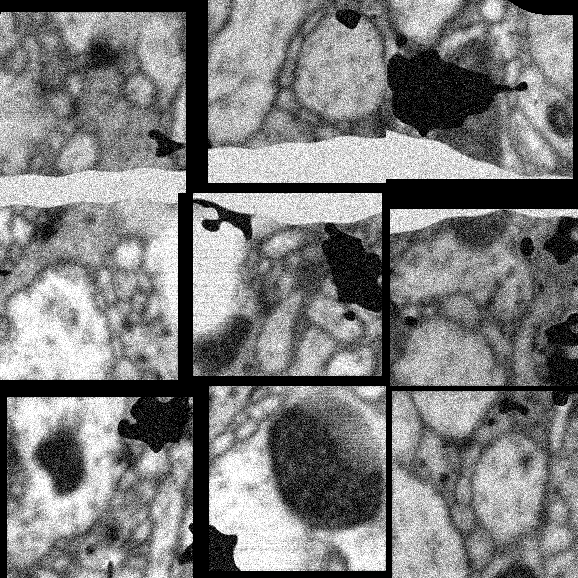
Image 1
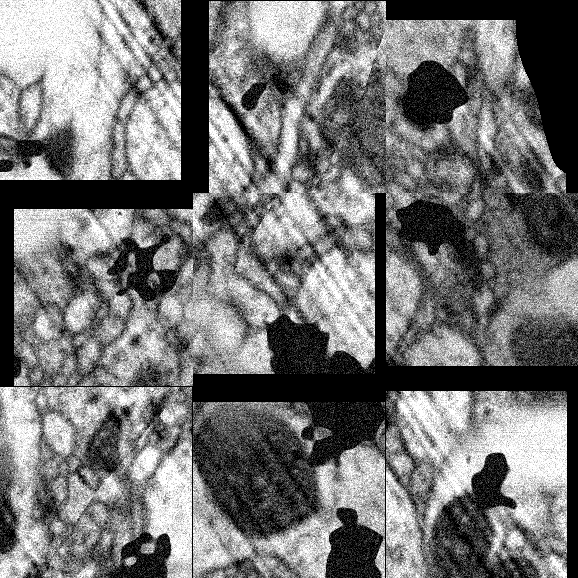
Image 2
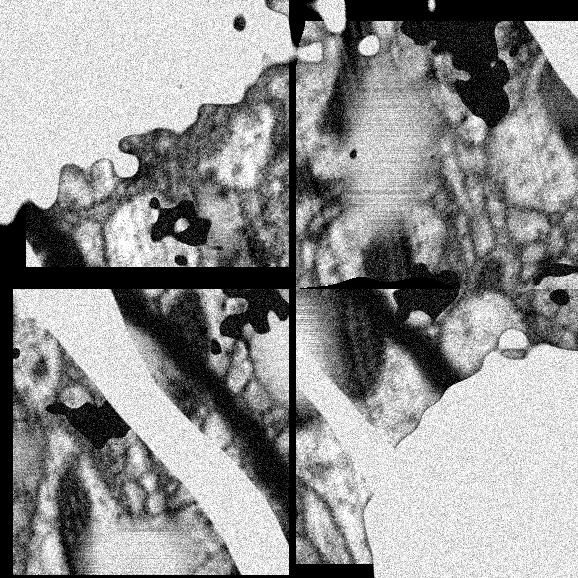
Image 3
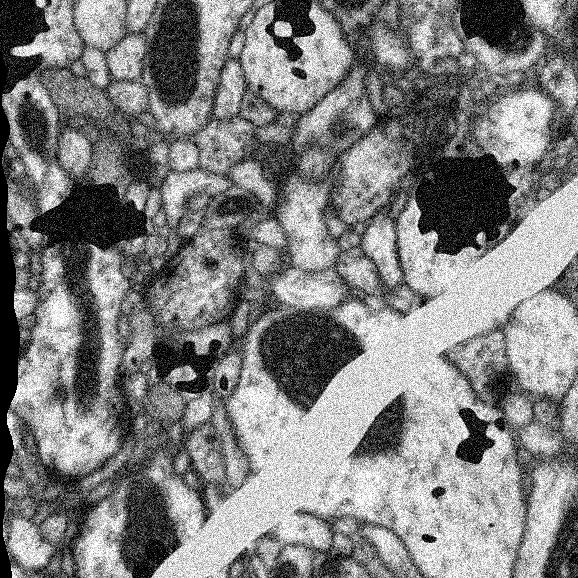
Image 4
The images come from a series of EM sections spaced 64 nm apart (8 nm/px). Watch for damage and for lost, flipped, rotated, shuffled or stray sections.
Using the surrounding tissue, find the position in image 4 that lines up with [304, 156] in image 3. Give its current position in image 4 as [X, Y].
[52, 457]

